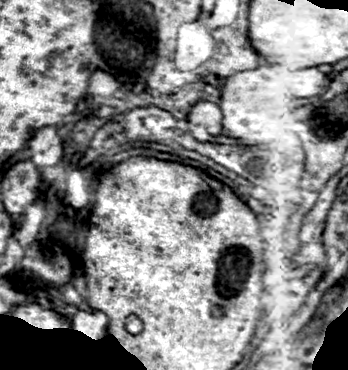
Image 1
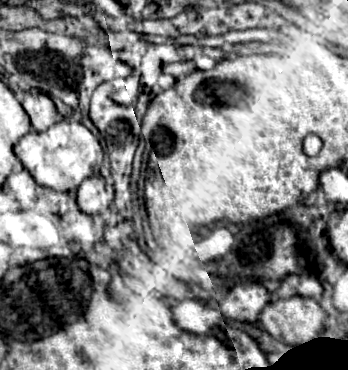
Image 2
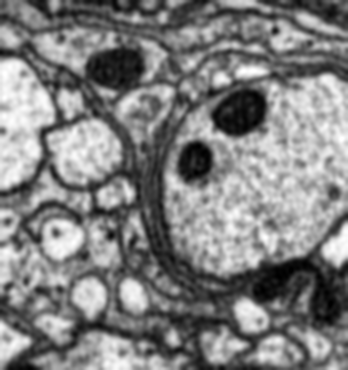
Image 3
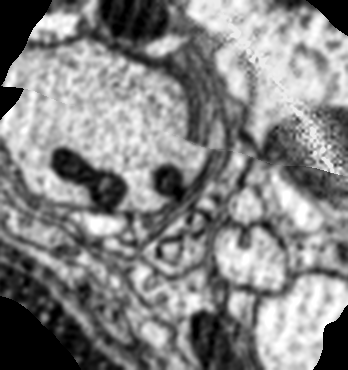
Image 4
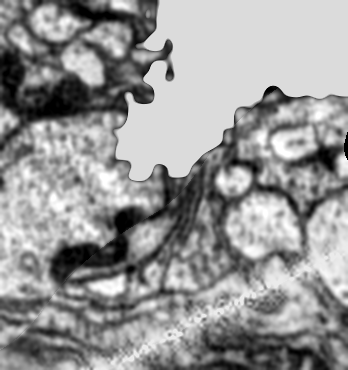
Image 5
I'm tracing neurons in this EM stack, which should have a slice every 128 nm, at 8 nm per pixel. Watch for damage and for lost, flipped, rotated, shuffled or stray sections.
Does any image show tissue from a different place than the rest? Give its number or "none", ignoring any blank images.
none

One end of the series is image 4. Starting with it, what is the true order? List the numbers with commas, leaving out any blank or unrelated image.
4, 2, 1, 5, 3

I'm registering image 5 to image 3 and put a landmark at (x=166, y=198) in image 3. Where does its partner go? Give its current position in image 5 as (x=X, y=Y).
(x=161, y=188)

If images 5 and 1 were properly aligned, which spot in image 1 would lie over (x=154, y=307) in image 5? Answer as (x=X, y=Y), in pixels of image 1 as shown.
(x=302, y=208)

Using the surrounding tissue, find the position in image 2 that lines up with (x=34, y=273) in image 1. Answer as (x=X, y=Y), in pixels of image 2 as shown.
(x=302, y=257)

